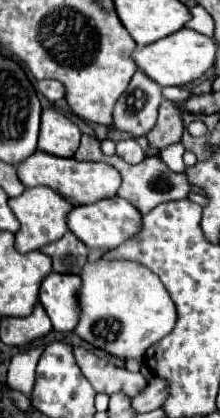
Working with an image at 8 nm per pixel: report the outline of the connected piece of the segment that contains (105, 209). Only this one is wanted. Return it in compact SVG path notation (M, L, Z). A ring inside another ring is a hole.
M113 196L93 204L75 206L67 214L67 226L79 240L85 242L87 248L117 248L119 244L133 238L141 230L141 214L137 208L129 206L127 200Z

